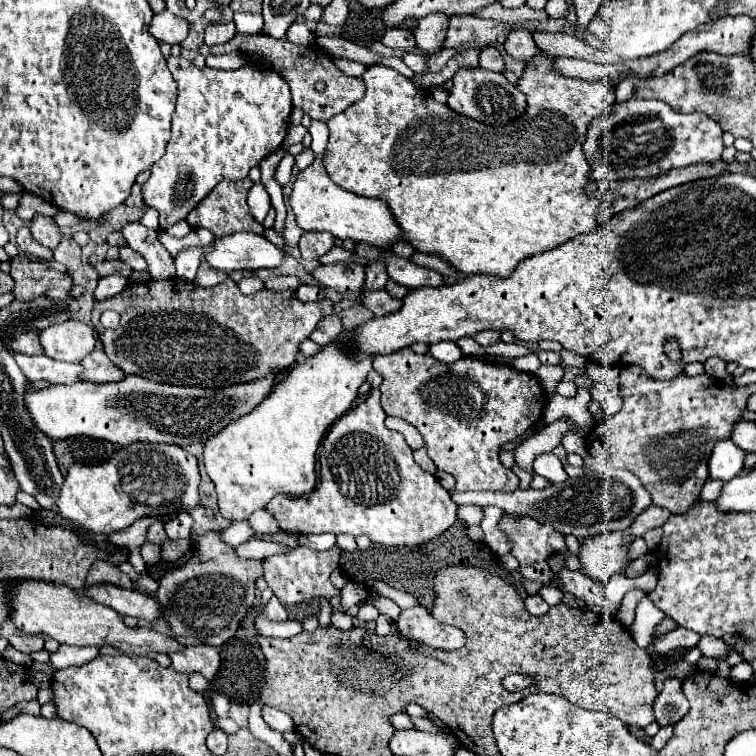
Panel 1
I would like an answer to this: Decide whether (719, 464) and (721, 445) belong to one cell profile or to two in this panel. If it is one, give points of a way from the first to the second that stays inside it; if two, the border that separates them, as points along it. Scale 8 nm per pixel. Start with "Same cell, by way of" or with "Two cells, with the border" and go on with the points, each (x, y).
Same cell, by way of (721, 455)

